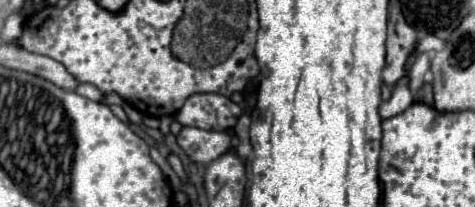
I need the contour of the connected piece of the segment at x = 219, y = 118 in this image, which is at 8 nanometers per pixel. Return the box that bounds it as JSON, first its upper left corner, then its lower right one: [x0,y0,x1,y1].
[175,93,243,131]

